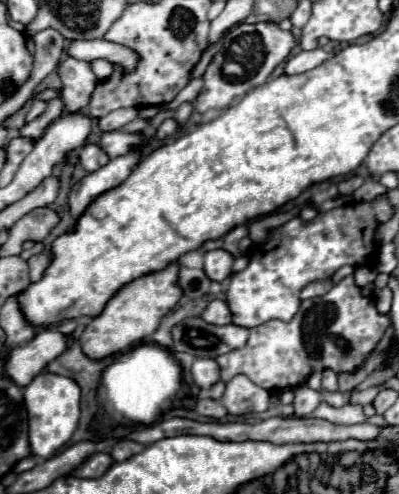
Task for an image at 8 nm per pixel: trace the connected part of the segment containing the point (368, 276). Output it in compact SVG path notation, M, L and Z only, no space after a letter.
M359 267L355 269L354 278L355 283L359 287L365 287L366 285L373 283L377 277L378 272L376 269L370 267Z

